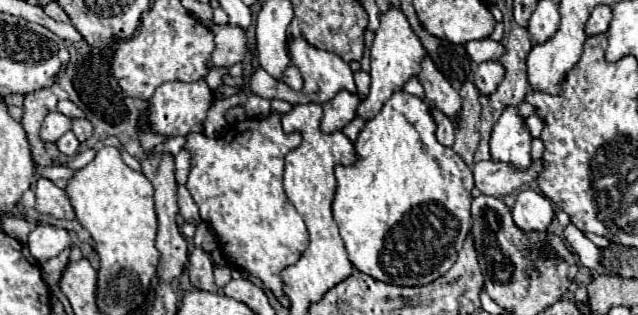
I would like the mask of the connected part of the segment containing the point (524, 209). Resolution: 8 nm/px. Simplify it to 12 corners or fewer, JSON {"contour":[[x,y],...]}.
{"contour":[[525,190],[513,206],[523,232],[545,232],[553,220],[551,202]]}

